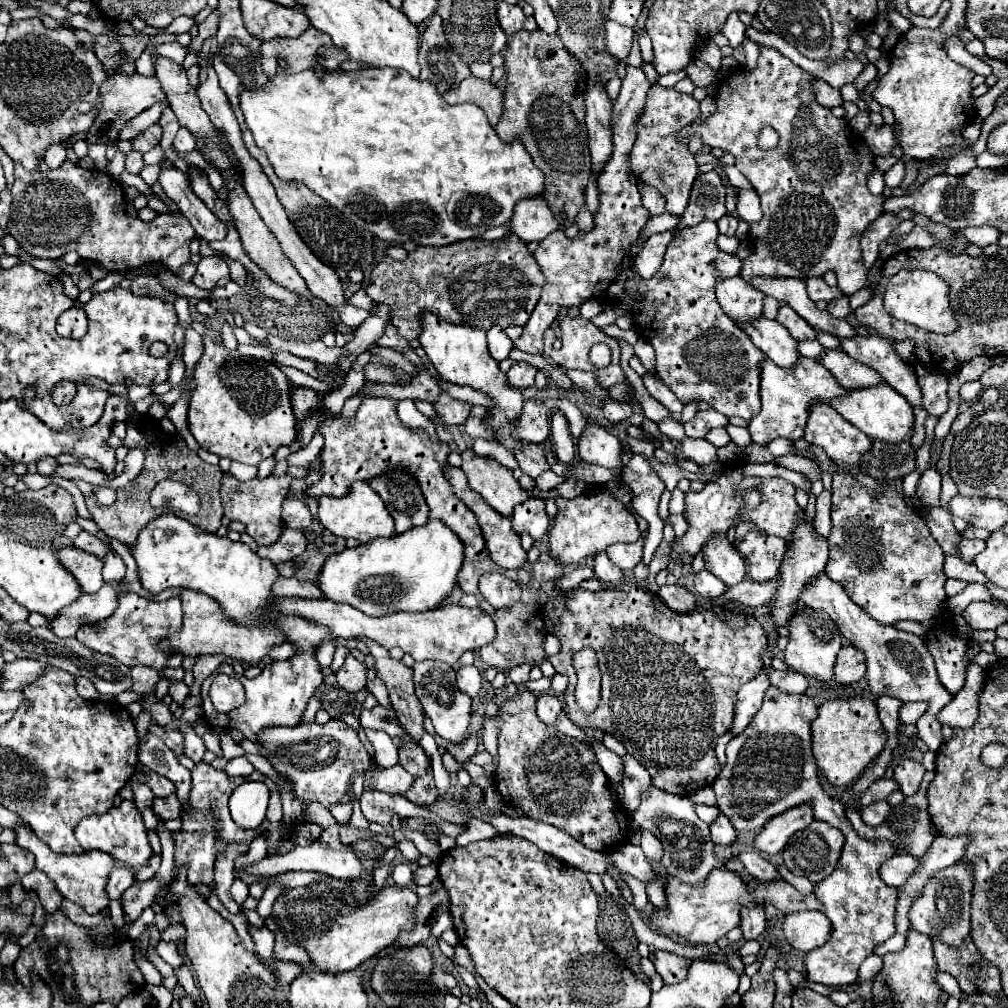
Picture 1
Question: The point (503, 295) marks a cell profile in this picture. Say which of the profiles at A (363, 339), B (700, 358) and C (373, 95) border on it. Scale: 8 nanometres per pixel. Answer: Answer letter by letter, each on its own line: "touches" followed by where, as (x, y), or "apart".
A: touches (386, 306)
B: touches (541, 288)
C: touches (447, 245)

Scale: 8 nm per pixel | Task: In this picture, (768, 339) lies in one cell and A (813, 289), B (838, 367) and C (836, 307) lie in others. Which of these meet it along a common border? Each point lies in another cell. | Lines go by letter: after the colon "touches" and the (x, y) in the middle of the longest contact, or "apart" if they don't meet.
A: apart
B: apart
C: apart

